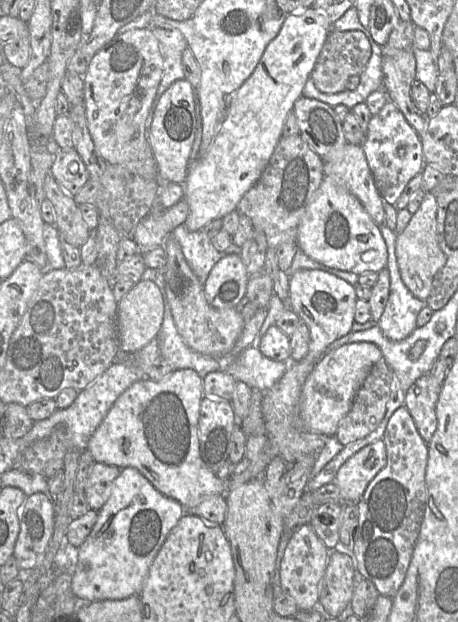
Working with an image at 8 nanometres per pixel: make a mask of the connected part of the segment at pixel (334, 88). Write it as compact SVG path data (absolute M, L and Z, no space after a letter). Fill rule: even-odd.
M332 29L321 49L310 74L316 88L326 94L336 94L347 89L348 79L360 75L372 53L365 34L358 30L337 31Z

